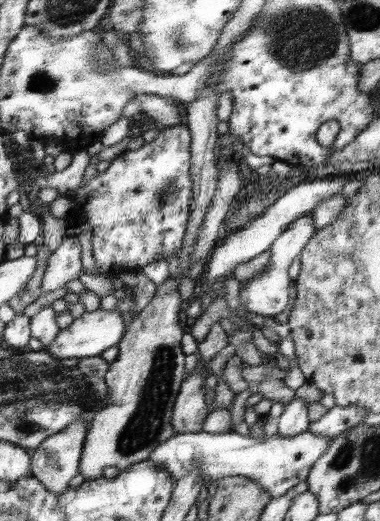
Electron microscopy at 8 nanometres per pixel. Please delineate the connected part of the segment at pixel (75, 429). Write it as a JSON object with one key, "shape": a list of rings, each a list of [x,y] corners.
{"shape":[[[80,418],[61,433],[47,437],[37,449],[34,449],[30,462],[31,475],[38,479],[47,490],[55,494],[65,492],[69,482],[80,474],[80,456],[84,448],[87,419]]]}

